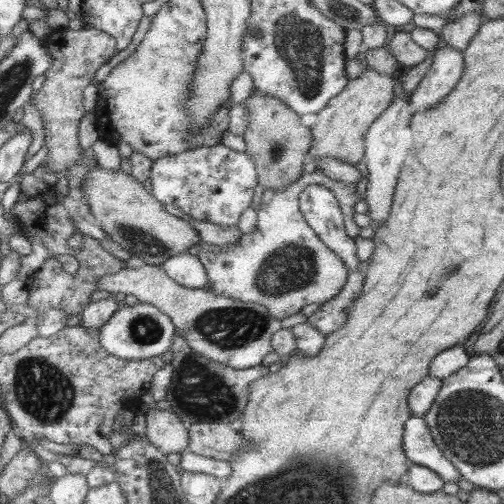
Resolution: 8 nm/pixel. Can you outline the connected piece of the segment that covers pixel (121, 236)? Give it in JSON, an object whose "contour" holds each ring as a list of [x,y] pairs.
{"contour":[[[97,164],[85,181],[85,191],[97,223],[108,237],[146,263],[164,265],[173,256],[188,253],[190,248],[200,243],[200,236],[192,223],[170,214],[164,203],[153,192],[148,193],[144,183],[133,174],[121,170],[106,170]]]}

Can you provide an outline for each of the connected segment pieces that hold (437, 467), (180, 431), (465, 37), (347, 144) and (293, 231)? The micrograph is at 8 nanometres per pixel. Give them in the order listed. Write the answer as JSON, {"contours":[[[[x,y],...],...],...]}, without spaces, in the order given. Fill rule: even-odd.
{"contours":[[[[412,415],[404,422],[403,450],[408,460],[437,472],[444,482],[458,482],[461,472],[436,447],[426,421]]],[[[152,409],[146,415],[147,437],[166,455],[189,450],[189,425],[171,409]]],[[[473,11],[460,16],[452,22],[447,22],[440,32],[438,47],[449,46],[464,51],[484,21],[481,12]]],[[[368,64],[361,75],[347,81],[342,92],[333,96],[329,103],[318,112],[318,122],[311,126],[313,143],[308,154],[316,159],[334,157],[346,164],[356,165],[365,155],[365,136],[375,127],[376,118],[388,108],[397,82],[392,75],[381,73]]],[[[318,169],[313,172],[303,171],[300,178],[289,184],[284,190],[270,190],[269,188],[264,190],[260,210],[257,212],[257,227],[252,233],[244,233],[236,242],[235,249],[227,248],[226,251],[219,251],[218,253],[202,250],[199,252],[198,258],[208,272],[209,285],[207,290],[212,290],[214,294],[221,294],[226,298],[261,304],[278,321],[300,313],[302,308],[308,304],[325,303],[342,290],[348,274],[344,261],[319,240],[319,236],[308,226],[308,222],[300,212],[299,194],[308,185],[322,185],[331,190],[339,202],[346,234],[353,239],[359,236],[360,227],[356,225],[353,216],[356,213],[354,205],[362,200],[362,196],[358,195],[355,184],[344,184],[332,180]]]]}

